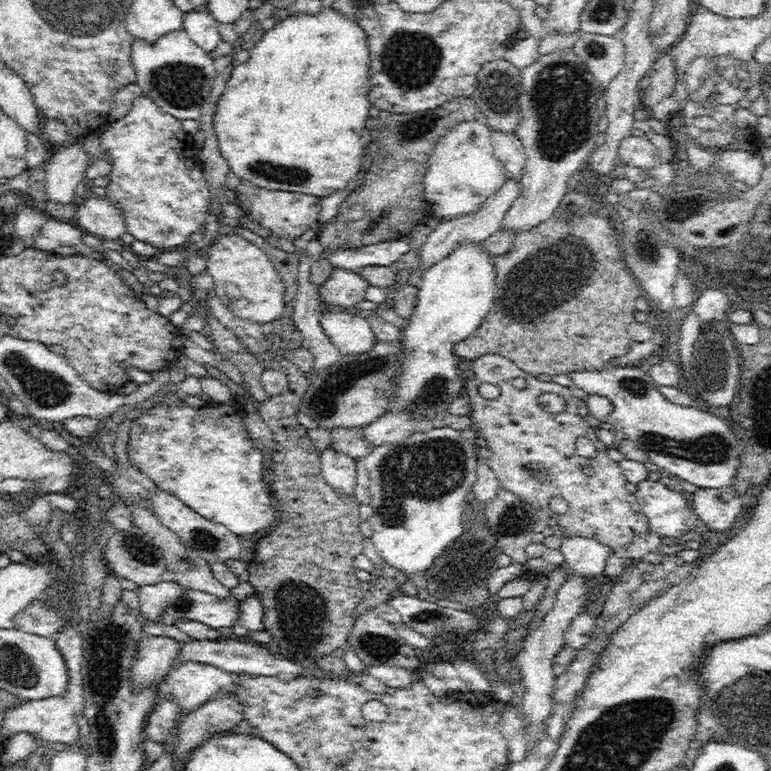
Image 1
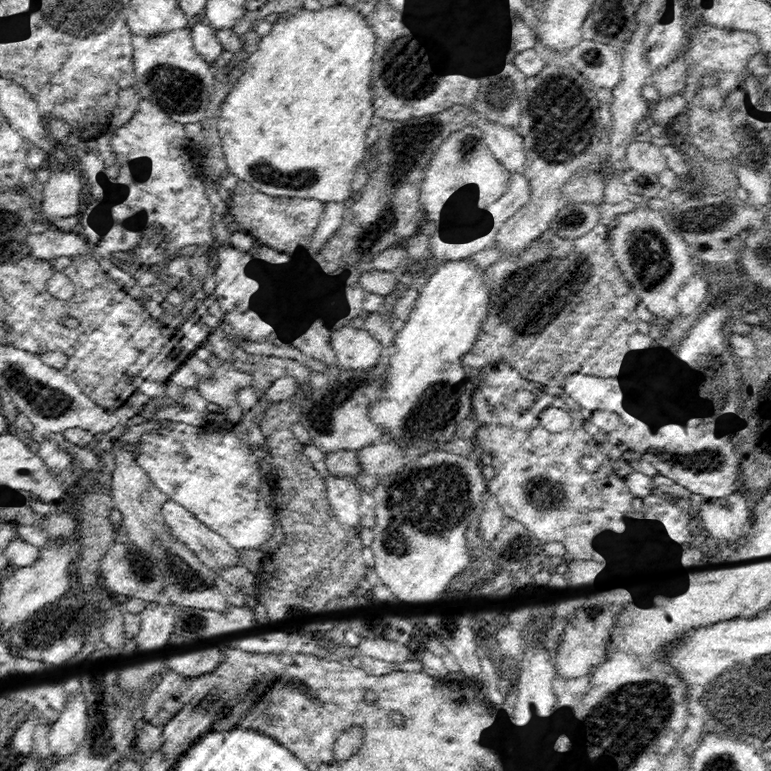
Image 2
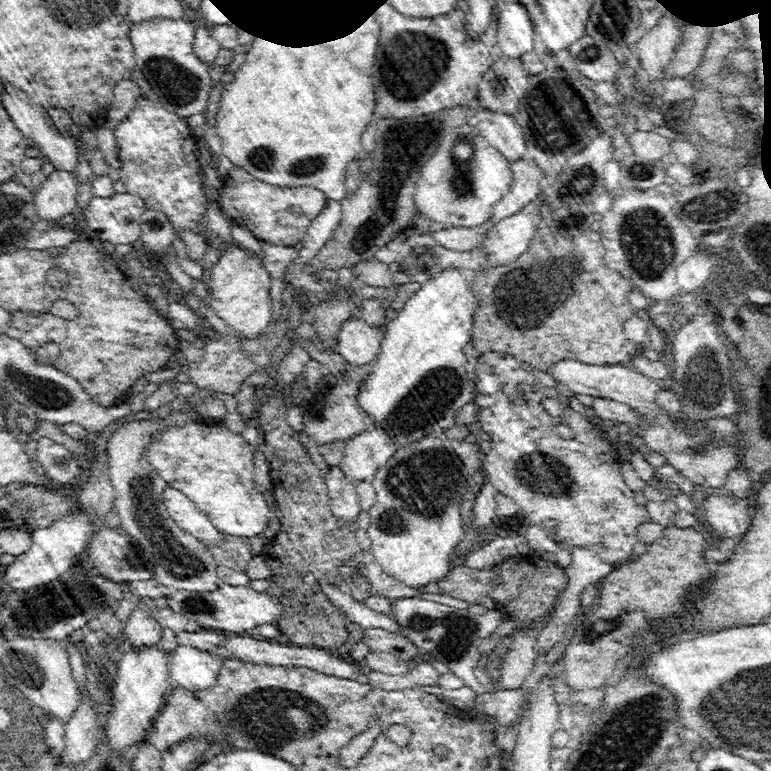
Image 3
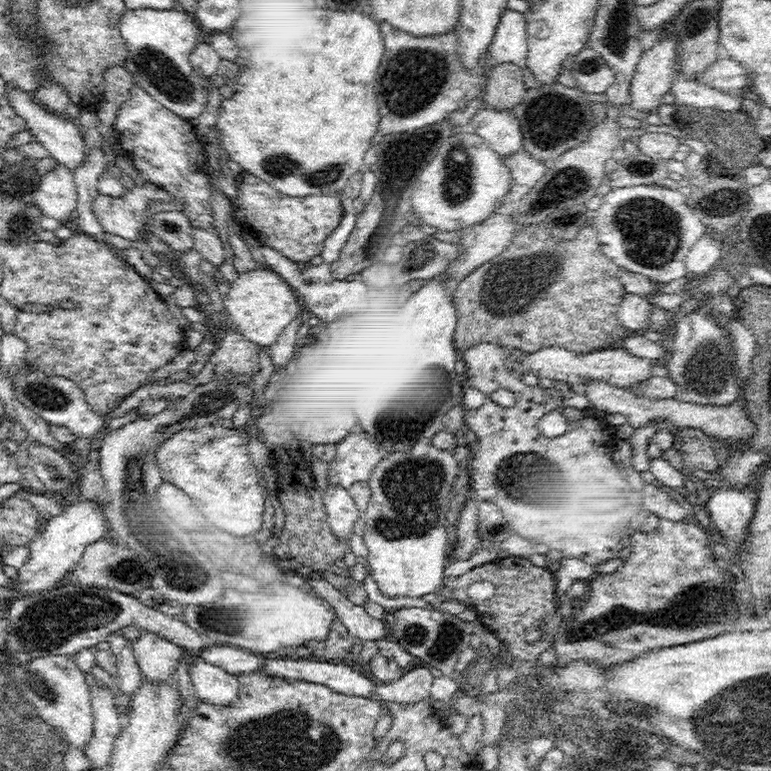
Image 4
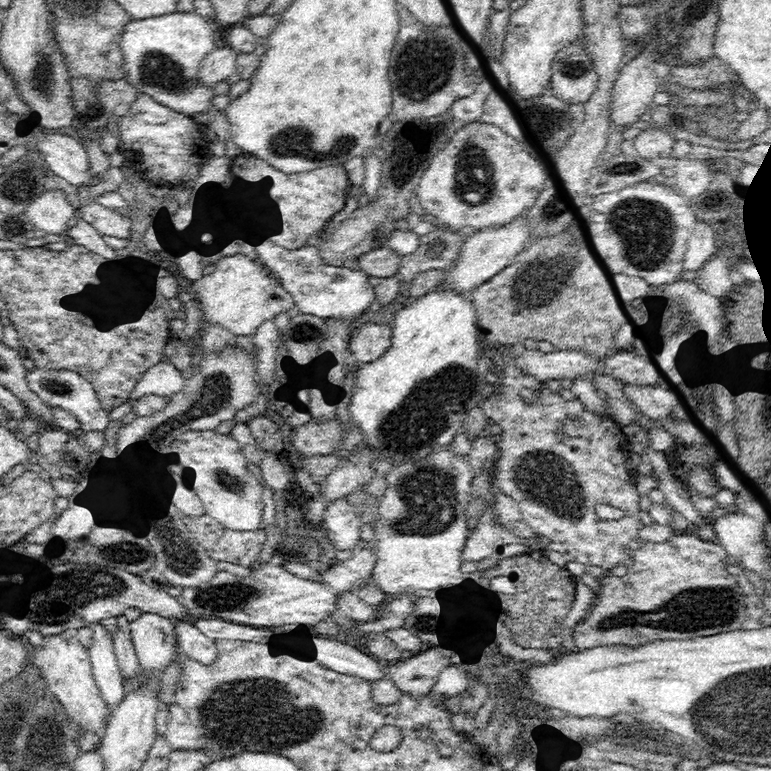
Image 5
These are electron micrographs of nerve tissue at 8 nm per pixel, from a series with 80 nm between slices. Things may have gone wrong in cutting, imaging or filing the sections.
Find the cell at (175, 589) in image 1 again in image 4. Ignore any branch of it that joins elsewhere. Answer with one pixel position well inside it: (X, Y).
(157, 656)

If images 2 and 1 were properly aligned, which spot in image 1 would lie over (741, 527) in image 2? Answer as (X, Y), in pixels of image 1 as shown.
(739, 517)

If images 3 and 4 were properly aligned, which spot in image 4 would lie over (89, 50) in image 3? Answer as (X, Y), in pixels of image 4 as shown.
(81, 37)

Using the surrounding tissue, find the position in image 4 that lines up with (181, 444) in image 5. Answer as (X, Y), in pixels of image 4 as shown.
(177, 448)

